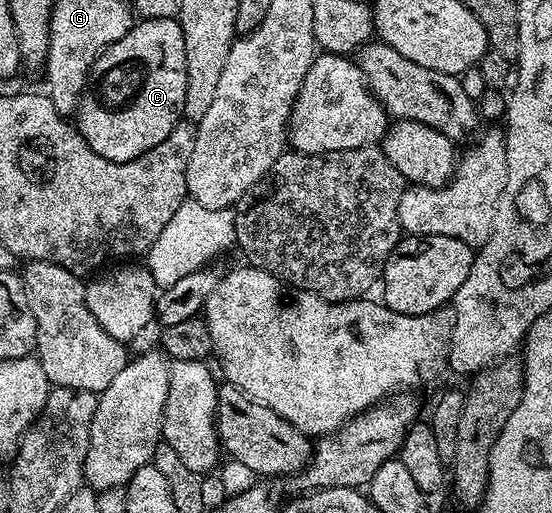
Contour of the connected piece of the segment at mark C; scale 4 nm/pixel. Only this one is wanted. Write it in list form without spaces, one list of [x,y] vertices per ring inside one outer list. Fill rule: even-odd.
[[[142,18],[128,30],[128,34],[124,34],[124,38],[120,38],[120,42],[112,42],[112,46],[108,46],[96,58],[86,89],[78,97],[76,127],[88,146],[100,154],[100,158],[108,158],[117,164],[128,162],[160,146],[160,142],[172,134],[178,121],[183,119],[182,107],[187,90],[188,70],[182,25],[174,18]]]

